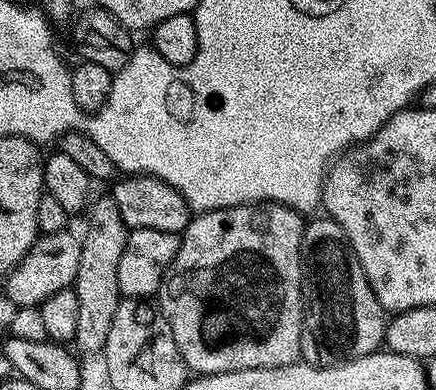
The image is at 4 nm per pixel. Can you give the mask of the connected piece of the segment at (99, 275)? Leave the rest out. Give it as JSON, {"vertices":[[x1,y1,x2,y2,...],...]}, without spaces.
{"vertices":[[110,197,92,198,85,212,86,219,87,232,81,235,81,261,77,264,77,277,73,284,77,301,81,301,73,343,80,352,99,353,105,345,105,337,109,337,109,325,113,325,113,313,117,313,121,298,117,285,117,265,121,261,121,253,125,253,129,228,125,221,121,221,121,212]]}

